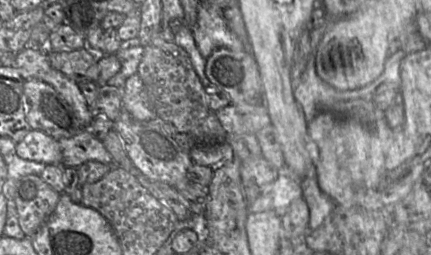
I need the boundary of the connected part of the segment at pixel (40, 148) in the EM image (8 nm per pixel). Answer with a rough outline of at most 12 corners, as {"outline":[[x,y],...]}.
{"outline":[[33,130],[16,144],[17,155],[61,165],[57,139]]}

